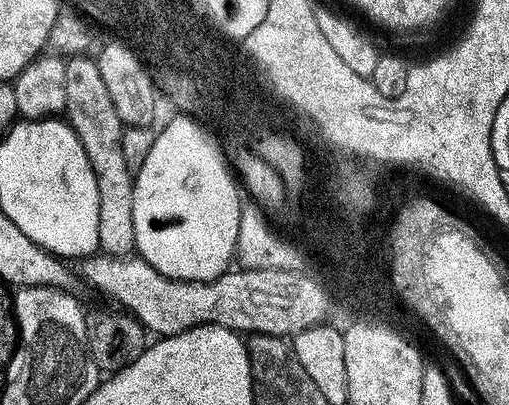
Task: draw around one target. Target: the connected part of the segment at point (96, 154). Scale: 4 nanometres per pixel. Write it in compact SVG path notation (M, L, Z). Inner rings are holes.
M75 57L67 64L67 120L72 125L73 130L79 135L79 139L83 143L83 151L87 151L87 159L91 159L91 167L95 171L95 179L99 183L99 243L101 244L100 252L107 257L123 257L126 259L134 256L137 248L137 240L135 239L135 187L137 186L135 174L131 171L131 167L127 167L127 159L123 155L123 139L125 138L126 124L122 121L119 111L115 111L115 103L111 103L111 91L107 91L107 83L103 80L103 73L99 71L96 60L93 57Z

